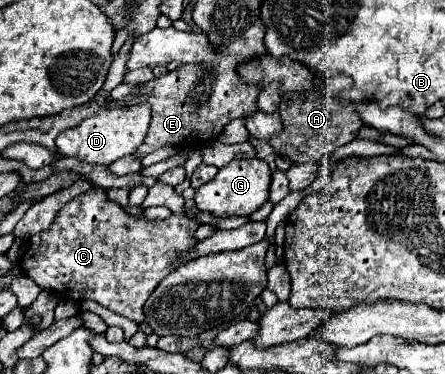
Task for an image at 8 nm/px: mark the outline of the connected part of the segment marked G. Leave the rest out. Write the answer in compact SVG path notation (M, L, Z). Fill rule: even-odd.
M254 157L254 159L238 159L228 165L224 165L218 175L196 189L194 201L200 211L208 211L218 217L230 217L230 215L250 215L256 209L260 209L268 201L270 191L270 167L266 161Z

